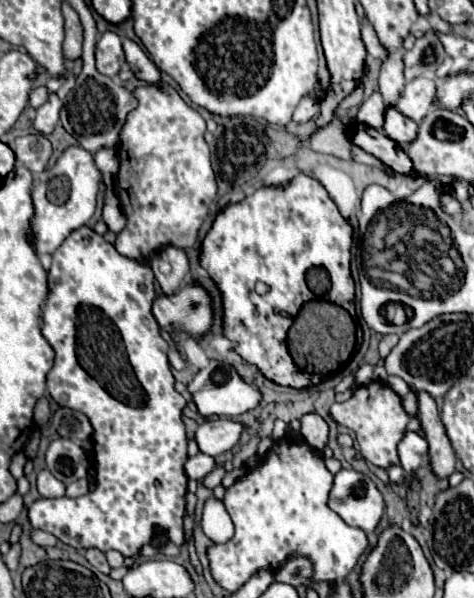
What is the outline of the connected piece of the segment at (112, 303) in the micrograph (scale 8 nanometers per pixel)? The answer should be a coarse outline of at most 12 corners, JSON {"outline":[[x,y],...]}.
{"outline":[[89,226],[53,254],[51,398],[93,424],[97,488],[33,528],[177,546],[185,398],[155,276]]}

